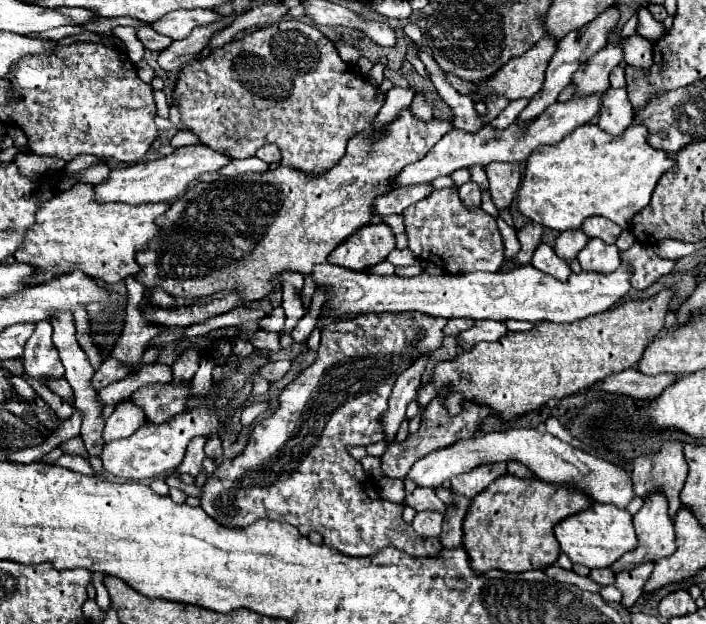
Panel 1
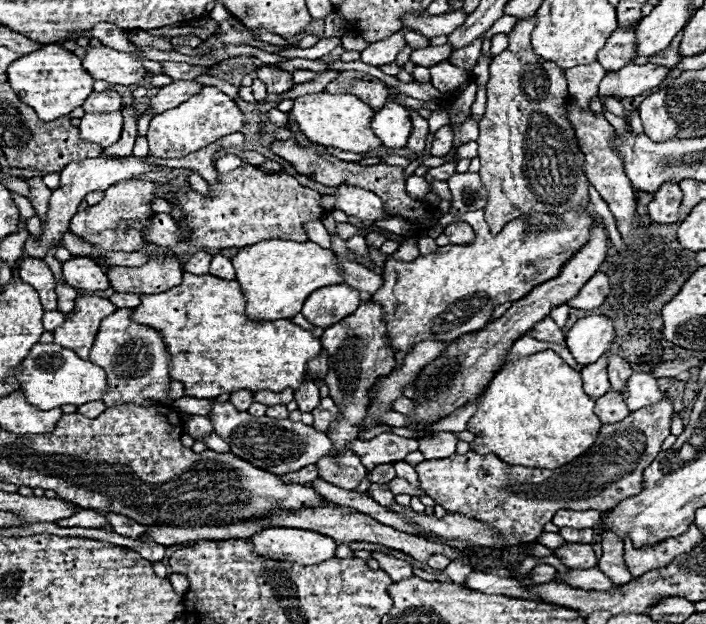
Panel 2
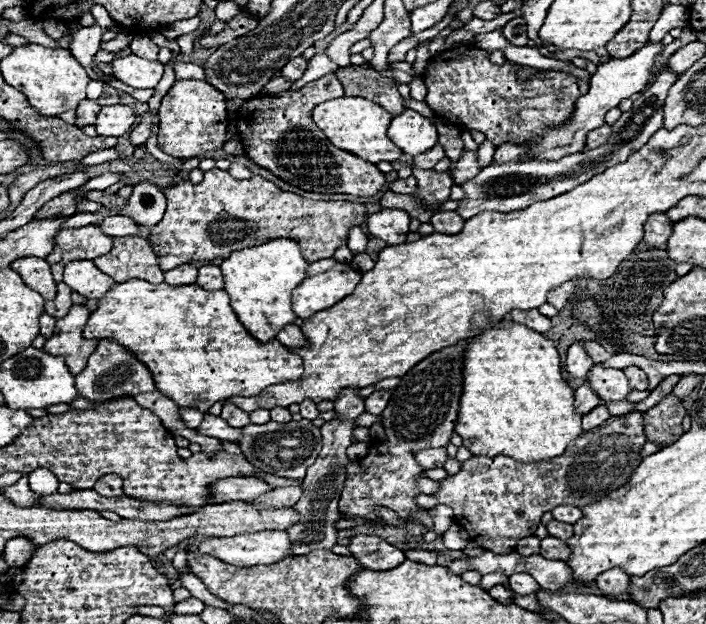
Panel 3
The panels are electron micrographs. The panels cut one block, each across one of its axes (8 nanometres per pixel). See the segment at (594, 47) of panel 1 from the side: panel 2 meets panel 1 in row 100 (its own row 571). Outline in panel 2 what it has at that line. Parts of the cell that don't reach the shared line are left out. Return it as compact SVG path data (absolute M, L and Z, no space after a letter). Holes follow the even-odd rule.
M538 564L530 570L530 578L536 582L536 584L544 584L544 582L550 582L554 580L554 574L556 574L556 568L550 566L550 564Z

